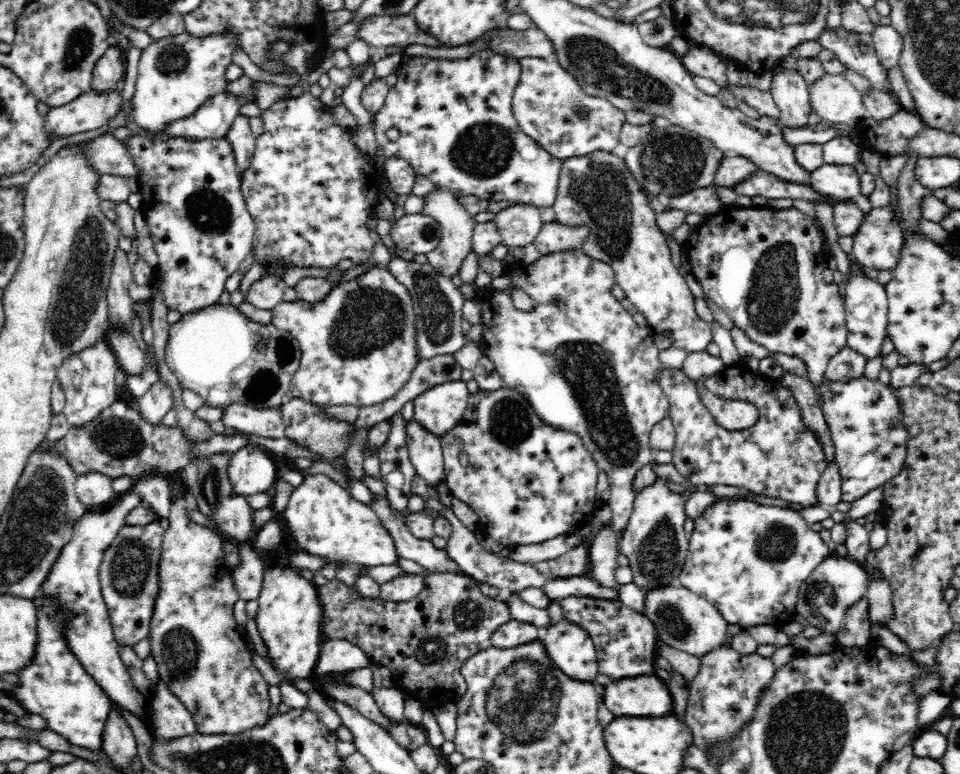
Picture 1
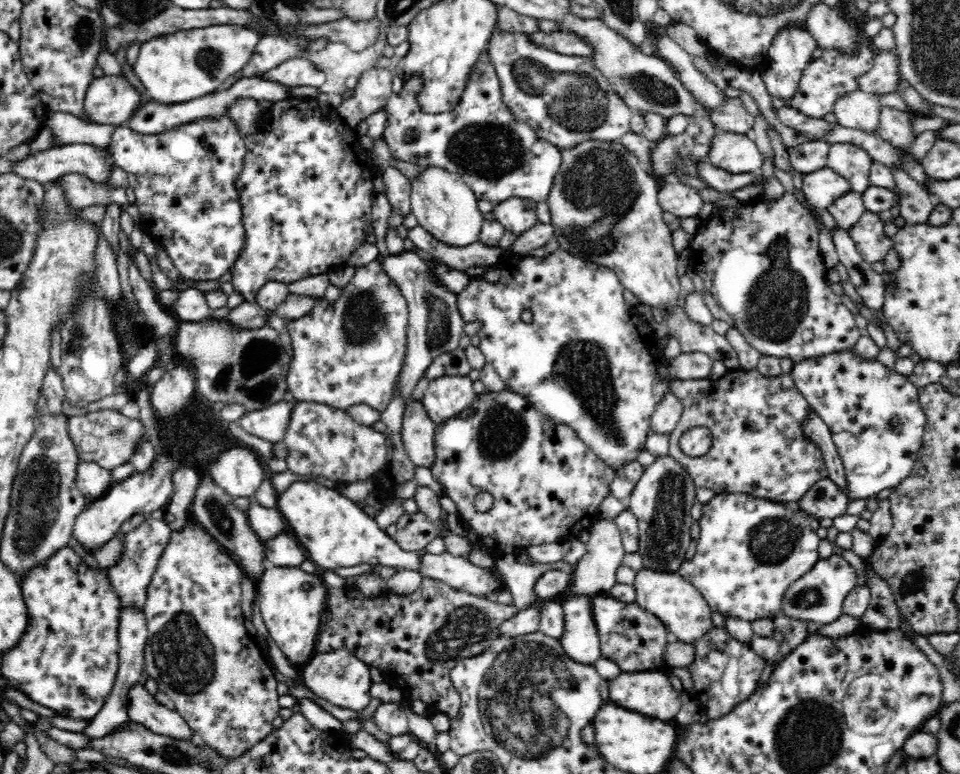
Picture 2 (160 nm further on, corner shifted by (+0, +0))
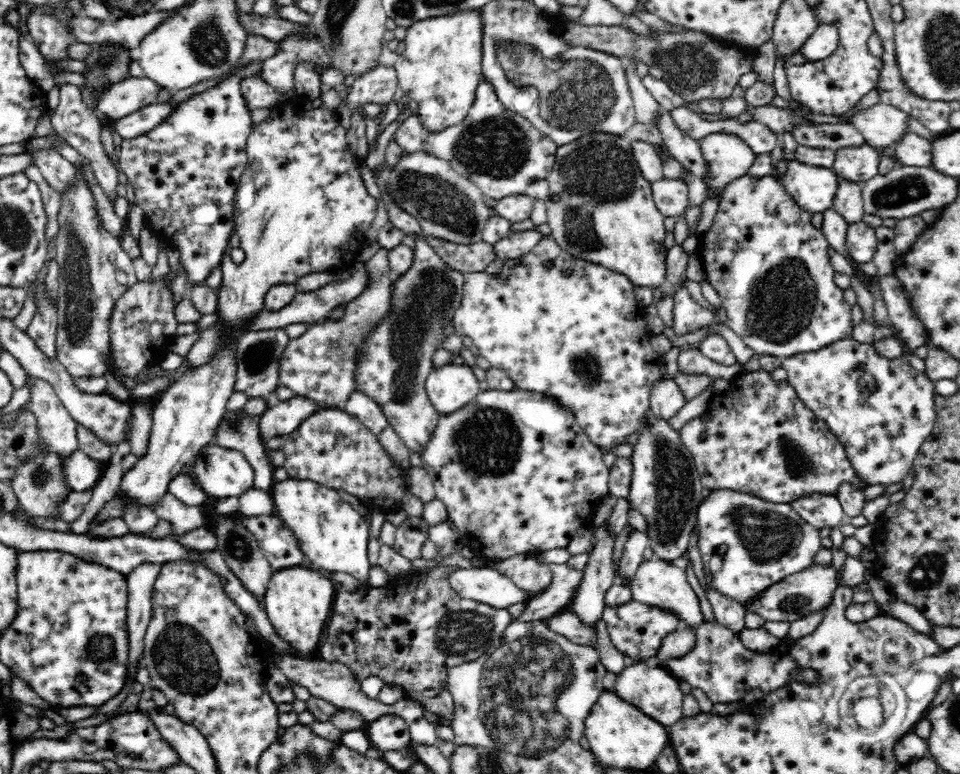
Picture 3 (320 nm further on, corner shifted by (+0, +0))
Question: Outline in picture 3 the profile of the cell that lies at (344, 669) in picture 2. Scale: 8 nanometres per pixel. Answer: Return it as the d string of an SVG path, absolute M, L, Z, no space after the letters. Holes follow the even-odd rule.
M276 655L273 664L282 671L282 674L294 685L304 687L310 691L312 696L324 698L330 704L334 704L338 710L355 710L364 716L367 724L384 715L396 715L402 717L406 722L412 722L424 717L424 707L415 700L404 698L398 700L396 704L384 704L377 698L370 699L362 692L356 675L342 663L330 663L317 657L316 659L298 659L290 655Z

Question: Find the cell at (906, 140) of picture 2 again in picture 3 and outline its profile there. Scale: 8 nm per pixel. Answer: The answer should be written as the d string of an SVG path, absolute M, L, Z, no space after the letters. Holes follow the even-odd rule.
M914 132L906 133L894 149L901 166L933 166L932 143Z

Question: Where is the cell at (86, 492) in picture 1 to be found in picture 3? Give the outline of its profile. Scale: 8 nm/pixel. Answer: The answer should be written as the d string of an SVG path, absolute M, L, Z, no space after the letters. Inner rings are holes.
M79 449L62 460L63 482L71 491L84 491L95 487L103 473L104 465Z

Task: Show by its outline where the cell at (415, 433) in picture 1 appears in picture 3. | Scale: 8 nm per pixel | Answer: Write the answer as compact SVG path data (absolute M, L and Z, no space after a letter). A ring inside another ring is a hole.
M416 239L415 241L414 260L410 268L404 274L393 277L390 312L386 312L386 316L374 328L370 328L370 332L360 336L354 379L356 379L356 391L370 397L380 405L389 426L406 443L410 452L417 452L420 455L434 433L440 416L430 401L425 382L429 373L436 368L433 362L434 354L443 348L447 339L446 325L452 322L454 313L460 306L465 275L452 270L426 240Z

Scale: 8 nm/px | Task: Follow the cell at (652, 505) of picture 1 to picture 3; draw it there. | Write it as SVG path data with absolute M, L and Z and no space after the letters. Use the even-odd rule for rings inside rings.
M648 410L639 421L636 434L638 434L638 442L634 444L630 456L633 472L627 498L631 508L641 512L648 521L648 537L650 538L650 547L654 551L652 558L678 563L685 552L689 550L691 532L697 526L696 512L703 499L702 490L704 489L701 477L696 471L690 450L687 450L686 445L682 443L680 432L674 431L669 421L656 417Z

